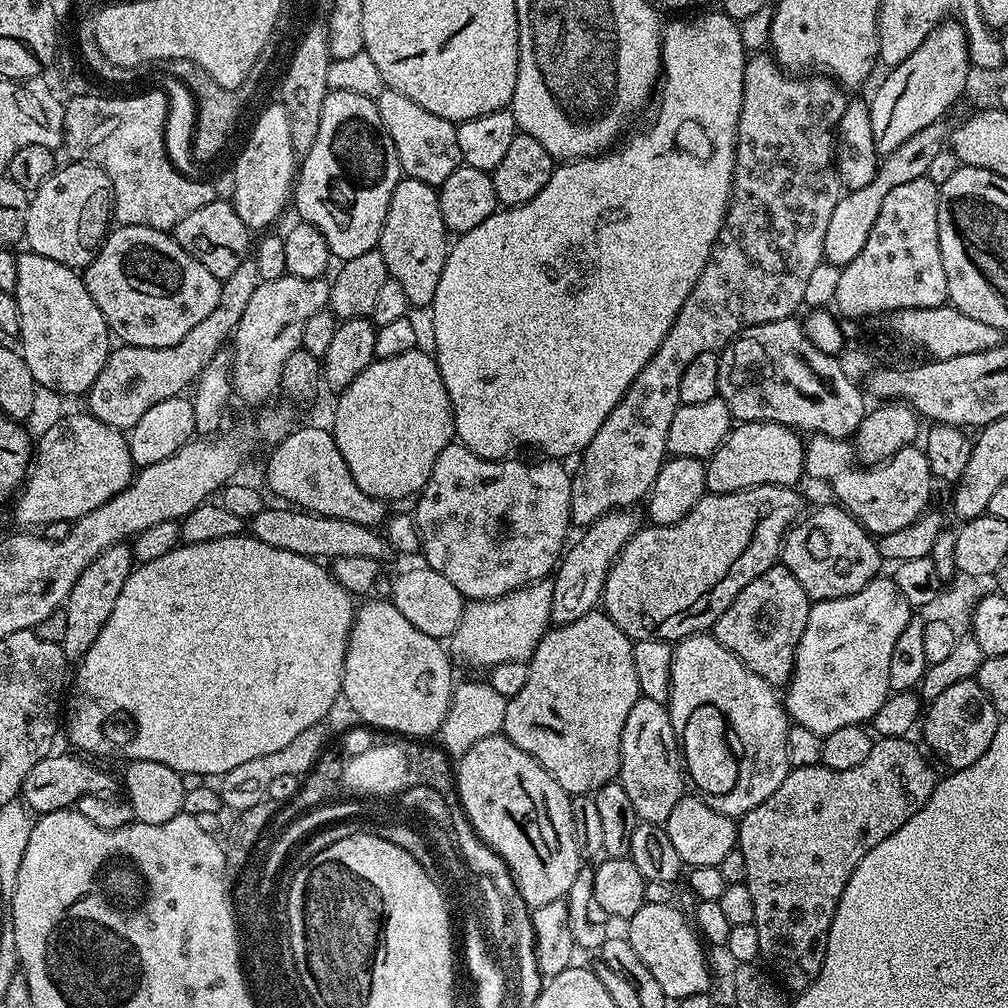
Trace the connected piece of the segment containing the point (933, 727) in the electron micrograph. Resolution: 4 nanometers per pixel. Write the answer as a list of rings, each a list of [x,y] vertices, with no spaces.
[[[975,678],[959,680],[954,682],[954,686],[942,690],[942,694],[938,694],[938,698],[934,698],[927,705],[922,716],[924,740],[932,747],[931,755],[945,760],[949,769],[965,768],[978,762],[978,758],[986,754],[1001,719],[994,706],[990,706],[990,698],[982,694],[982,686],[978,686]]]

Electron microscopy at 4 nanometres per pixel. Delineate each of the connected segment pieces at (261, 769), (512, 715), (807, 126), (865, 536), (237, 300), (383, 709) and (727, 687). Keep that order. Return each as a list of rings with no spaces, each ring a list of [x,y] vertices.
[[[317,726],[310,730],[302,730],[294,742],[282,746],[282,750],[274,750],[274,754],[262,754],[262,758],[250,758],[250,762],[242,762],[242,766],[234,766],[225,776],[219,777],[218,791],[220,803],[225,809],[232,808],[233,813],[250,810],[250,806],[258,806],[258,802],[268,795],[270,782],[285,774],[305,777],[316,765],[316,759],[325,747],[323,727]]]
[[[594,610],[590,614],[578,618],[578,622],[549,627],[548,631],[544,633],[544,637],[538,642],[531,660],[527,661],[526,686],[522,686],[522,690],[518,690],[518,694],[514,694],[506,706],[503,735],[508,736],[510,742],[514,742],[514,746],[518,746],[518,750],[526,750],[526,754],[533,756],[555,778],[558,786],[562,786],[562,790],[566,790],[573,797],[595,794],[599,788],[613,783],[620,775],[622,726],[626,726],[626,718],[630,715],[634,702],[638,702],[641,697],[640,687],[638,686],[638,670],[634,670],[633,643],[632,637],[626,635],[603,610]]]
[[[765,54],[765,56],[749,55],[747,57],[744,66],[744,85],[742,86],[742,114],[738,118],[738,134],[736,135],[736,173],[732,176],[732,196],[728,199],[728,212],[724,216],[724,225],[722,226],[722,230],[718,234],[716,244],[712,248],[712,257],[706,262],[706,266],[702,270],[702,274],[698,278],[698,282],[694,286],[694,290],[690,290],[690,294],[686,298],[686,302],[682,306],[682,310],[680,311],[680,313],[678,314],[678,318],[674,322],[674,326],[670,326],[670,330],[666,334],[666,338],[662,338],[662,346],[658,346],[658,350],[654,354],[654,358],[650,358],[650,362],[646,362],[646,366],[642,366],[642,374],[638,374],[638,378],[634,378],[634,382],[626,390],[626,394],[618,402],[618,406],[614,406],[614,410],[610,410],[610,418],[606,418],[606,422],[602,422],[602,426],[598,430],[598,434],[594,434],[594,438],[590,438],[590,442],[587,444],[586,447],[584,447],[583,452],[579,453],[578,461],[580,460],[580,465],[577,466],[576,472],[574,468],[574,471],[571,473],[572,489],[570,490],[570,514],[572,515],[571,523],[575,525],[575,527],[577,524],[577,529],[583,530],[585,528],[589,528],[591,524],[593,524],[594,522],[598,522],[608,512],[631,509],[633,506],[636,506],[632,504],[638,503],[639,500],[641,503],[641,501],[643,501],[645,497],[647,497],[649,490],[652,489],[652,487],[654,486],[654,478],[658,478],[658,470],[664,465],[665,459],[669,455],[668,435],[670,434],[670,421],[673,420],[676,409],[679,408],[681,405],[679,398],[679,386],[681,385],[682,374],[685,373],[686,366],[690,365],[690,362],[693,362],[694,358],[696,358],[698,354],[703,354],[707,351],[719,353],[721,350],[727,348],[728,345],[731,344],[737,336],[741,335],[744,329],[749,328],[750,326],[758,326],[759,324],[765,324],[766,322],[778,322],[779,320],[786,320],[797,315],[796,307],[798,307],[799,304],[803,302],[804,295],[806,295],[808,292],[808,283],[811,282],[812,275],[814,275],[816,272],[816,267],[818,267],[819,264],[822,264],[822,261],[825,259],[823,254],[823,243],[825,241],[826,226],[829,225],[830,214],[833,213],[834,208],[837,206],[842,195],[842,188],[840,188],[842,187],[842,181],[836,171],[836,166],[834,163],[834,153],[836,150],[836,127],[840,125],[840,119],[842,118],[842,114],[844,113],[845,103],[845,89],[823,74],[808,74],[805,76],[800,74],[789,74],[785,72],[779,64],[776,63],[775,59],[773,59],[771,55],[768,54]]]
[[[832,502],[810,512],[789,528],[782,545],[783,567],[798,578],[802,590],[806,590],[813,601],[833,600],[854,594],[875,580],[881,571],[876,565],[880,551],[872,552],[877,541],[851,512]]]
[[[246,259],[242,266],[238,266],[238,270],[234,270],[234,274],[230,274],[228,280],[221,283],[218,306],[214,306],[214,310],[206,314],[206,318],[202,318],[202,322],[198,322],[198,326],[194,326],[194,330],[190,330],[182,342],[165,348],[129,344],[113,347],[98,378],[94,378],[92,387],[86,393],[87,411],[98,418],[98,422],[106,422],[106,426],[131,430],[138,418],[150,410],[150,406],[187,393],[195,385],[202,370],[210,366],[210,358],[214,358],[214,354],[221,352],[231,341],[238,322],[242,322],[242,313],[260,281],[255,259]]]
[[[391,599],[363,601],[364,605],[356,608],[356,617],[352,619],[352,629],[348,635],[348,649],[344,659],[343,699],[348,699],[350,707],[356,711],[357,721],[383,730],[388,734],[399,734],[404,738],[432,738],[439,733],[442,722],[452,704],[452,664],[445,645],[439,640],[422,634],[410,621],[398,614]]]
[[[711,634],[687,636],[675,645],[672,653],[672,685],[666,705],[672,725],[688,726],[692,716],[700,708],[714,708],[722,716],[726,746],[728,746],[728,718],[734,722],[734,738],[736,738],[734,756],[740,762],[740,780],[738,780],[738,788],[728,798],[724,798],[722,804],[715,804],[712,807],[722,814],[733,818],[746,815],[750,810],[754,810],[754,806],[758,806],[758,802],[766,802],[766,798],[770,798],[770,794],[774,794],[774,790],[778,790],[778,786],[782,786],[782,782],[788,777],[790,717],[781,697],[780,700],[776,697],[776,692],[777,689],[773,685],[765,682],[758,674],[754,674],[754,670],[750,670],[738,657],[730,654],[730,650],[726,650],[726,646],[718,643],[715,636]]]

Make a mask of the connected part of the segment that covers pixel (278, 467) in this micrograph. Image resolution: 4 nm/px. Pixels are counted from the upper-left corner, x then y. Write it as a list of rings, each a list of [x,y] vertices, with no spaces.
[[[293,427],[292,431],[275,445],[276,448],[268,456],[268,488],[276,496],[281,496],[281,501],[295,506],[305,512],[314,512],[318,516],[329,516],[330,518],[342,518],[350,522],[358,522],[367,528],[376,528],[383,525],[390,515],[389,505],[383,500],[374,498],[370,494],[362,494],[358,490],[358,482],[350,474],[342,454],[338,450],[335,438],[331,431],[324,428],[300,428]]]

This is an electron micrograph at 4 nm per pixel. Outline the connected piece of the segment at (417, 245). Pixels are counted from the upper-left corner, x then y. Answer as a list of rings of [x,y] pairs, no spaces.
[[[402,178],[398,186],[394,186],[394,194],[390,194],[390,210],[386,210],[386,222],[382,226],[378,251],[388,267],[388,275],[406,290],[409,305],[427,309],[434,298],[434,290],[438,290],[438,278],[442,278],[442,270],[446,266],[446,258],[450,251],[450,233],[444,224],[440,209],[440,194],[433,185],[417,180]]]

